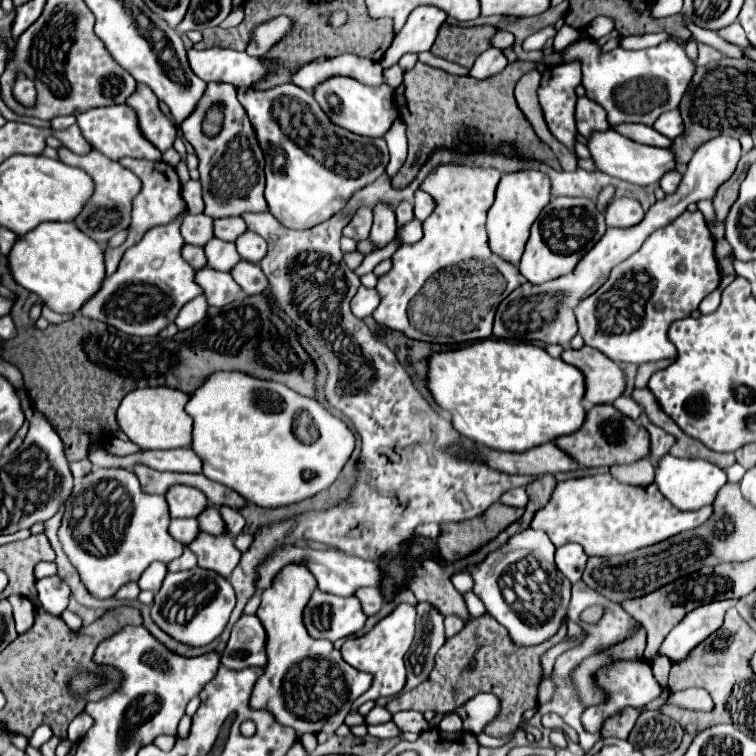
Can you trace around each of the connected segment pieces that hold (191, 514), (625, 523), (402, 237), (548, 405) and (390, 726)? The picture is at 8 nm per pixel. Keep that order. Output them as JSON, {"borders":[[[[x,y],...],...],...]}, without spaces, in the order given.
{"borders":[[[[175,484],[175,488],[169,488],[165,500],[169,504],[171,518],[195,518],[209,504],[205,494],[201,494],[197,488],[189,488],[183,484],[181,486]]],[[[595,474],[557,482],[549,504],[537,510],[531,526],[545,530],[555,546],[577,542],[583,546],[587,556],[615,556],[657,544],[683,530],[693,530],[701,526],[711,512],[711,508],[699,508],[699,512],[681,512],[679,508],[673,508],[669,500],[665,500],[655,484],[641,488],[623,484],[611,474]]],[[[411,220],[407,224],[403,224],[401,228],[397,228],[397,234],[395,238],[401,242],[401,244],[413,244],[417,240],[421,240],[423,236],[423,230],[421,230],[421,222],[419,220]]],[[[487,338],[457,350],[435,352],[427,358],[425,382],[435,404],[451,414],[453,428],[461,436],[491,450],[525,452],[533,446],[571,434],[585,422],[585,408],[581,406],[581,398],[585,394],[583,374],[561,358],[551,358],[535,344],[509,344],[507,340]]],[[[389,720],[377,726],[367,726],[367,732],[375,738],[391,738],[391,736],[399,736],[399,728]]]]}

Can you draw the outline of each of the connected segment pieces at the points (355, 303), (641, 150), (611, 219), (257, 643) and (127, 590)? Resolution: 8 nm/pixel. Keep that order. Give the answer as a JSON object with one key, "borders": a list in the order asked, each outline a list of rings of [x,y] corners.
{"borders":[[[[361,286],[357,290],[357,294],[353,296],[351,300],[351,312],[357,316],[357,318],[365,318],[365,316],[371,316],[373,310],[377,308],[379,304],[379,294],[375,288],[365,288]]],[[[613,128],[605,130],[605,132],[593,132],[587,138],[587,148],[591,152],[591,158],[597,166],[597,170],[615,176],[619,180],[631,182],[631,184],[657,184],[661,180],[661,176],[669,170],[675,170],[675,156],[671,150],[667,148],[653,148],[653,146],[645,146],[645,144],[637,144],[621,134],[617,134]]],[[[615,198],[605,208],[605,220],[609,228],[629,228],[641,222],[645,216],[641,204],[633,198]]],[[[241,616],[235,622],[227,648],[221,652],[221,664],[231,670],[267,664],[265,630],[257,616]]],[[[133,582],[133,584],[125,584],[125,588],[121,588],[121,590],[115,594],[115,598],[117,598],[117,600],[135,600],[137,594],[139,594],[139,586]]]]}

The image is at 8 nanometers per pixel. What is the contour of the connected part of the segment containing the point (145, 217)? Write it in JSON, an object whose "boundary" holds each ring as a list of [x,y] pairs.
{"boundary":[[[121,158],[119,162],[125,168],[129,168],[131,172],[135,172],[143,186],[141,186],[141,192],[137,194],[137,198],[133,200],[129,236],[125,238],[125,242],[119,248],[105,252],[105,274],[107,276],[111,276],[117,270],[117,264],[119,264],[121,256],[125,254],[125,250],[131,248],[133,244],[137,244],[147,230],[151,230],[159,224],[169,224],[173,218],[177,218],[179,214],[185,212],[185,200],[181,196],[181,182],[179,182],[179,176],[173,166],[169,166],[167,162],[149,162],[149,160],[133,160],[133,158]]]}

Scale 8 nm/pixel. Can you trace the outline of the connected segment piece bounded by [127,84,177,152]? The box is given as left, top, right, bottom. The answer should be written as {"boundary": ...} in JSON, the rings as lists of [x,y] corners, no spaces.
{"boundary":[[[145,84],[137,86],[137,92],[127,100],[127,104],[137,110],[139,128],[151,144],[155,144],[161,152],[173,146],[173,140],[177,138],[177,128],[161,112],[157,96],[153,96],[153,92]]]}

